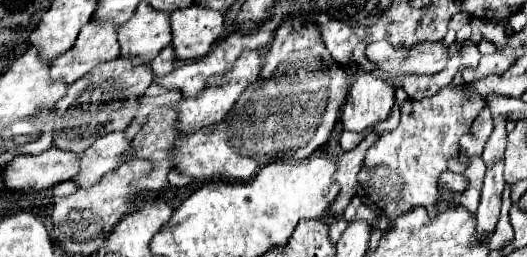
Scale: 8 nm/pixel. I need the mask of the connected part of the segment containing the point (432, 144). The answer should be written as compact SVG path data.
M455 40L451 44L449 56L461 56L461 66L449 86L439 90L433 98L422 100L405 100L401 104L401 122L393 132L383 132L379 140L367 150L365 162L361 166L361 172L357 174L359 184L365 190L365 196L369 198L371 204L383 204L385 208L391 208L391 218L411 212L417 206L425 206L429 212L429 218L435 218L439 212L453 208L453 206L463 206L469 212L477 210L477 204L481 200L481 191L485 178L485 163L482 158L474 158L469 168L467 168L467 178L469 178L469 188L463 194L449 194L441 190L439 186L439 174L447 170L447 162L453 154L457 154L459 139L466 134L481 108L485 106L485 100L481 98L479 92L467 92L465 86L467 82L463 80L461 72L467 66L477 66L479 64L479 50L473 42L459 42Z

